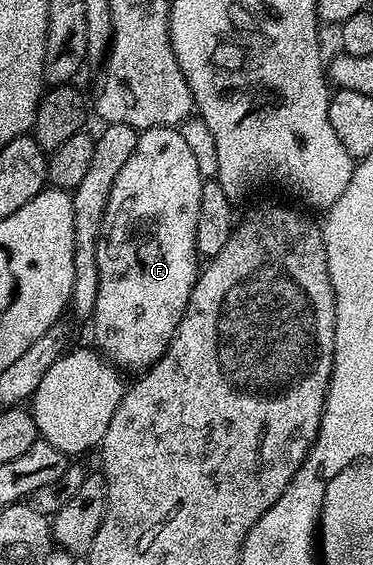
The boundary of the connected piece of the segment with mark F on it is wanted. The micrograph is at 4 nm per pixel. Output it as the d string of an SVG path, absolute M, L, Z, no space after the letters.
M175 127L140 130L133 157L125 161L121 173L117 173L117 181L113 181L103 218L103 232L99 235L95 254L99 280L93 318L94 346L116 368L128 367L131 371L139 371L135 373L146 372L166 353L177 325L183 320L197 278L195 238L199 228L199 206L204 182L182 130Z

